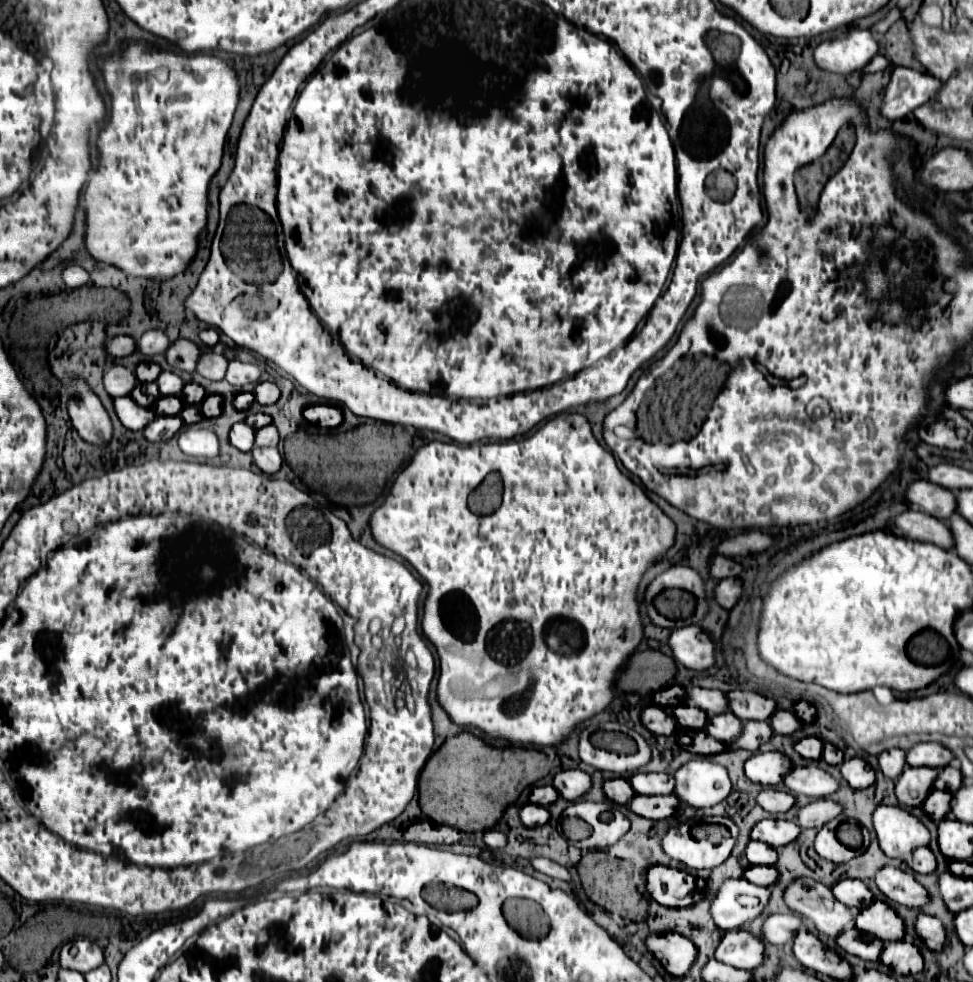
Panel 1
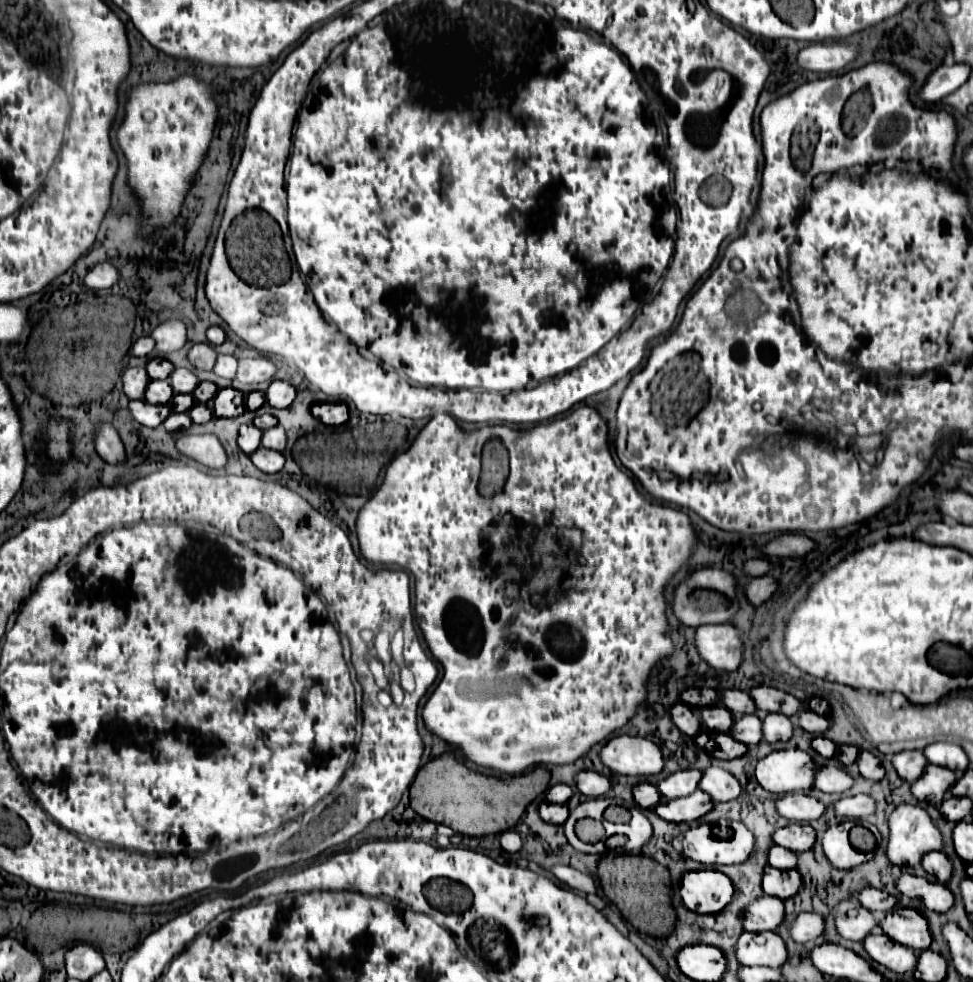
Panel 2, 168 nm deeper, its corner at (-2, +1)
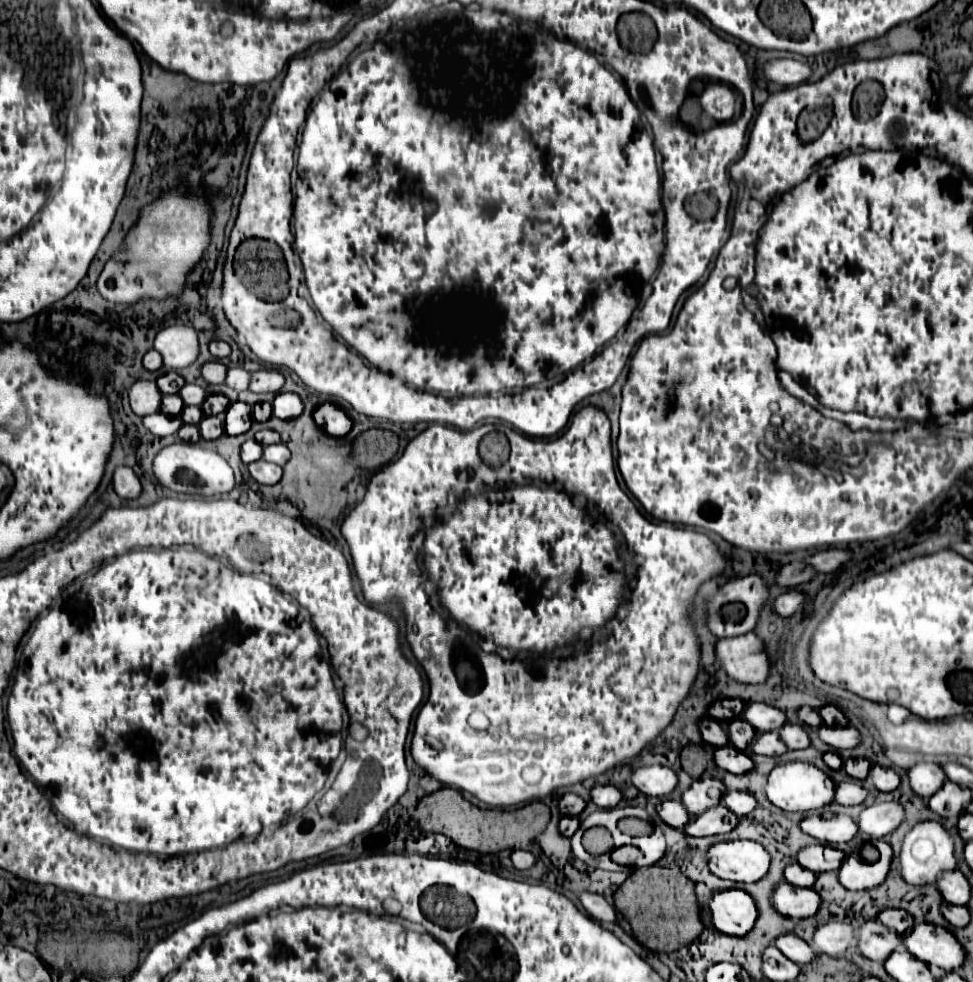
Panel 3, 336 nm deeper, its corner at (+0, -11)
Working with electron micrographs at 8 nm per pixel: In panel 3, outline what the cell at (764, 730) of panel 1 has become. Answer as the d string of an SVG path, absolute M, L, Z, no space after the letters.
M785 725L781 731L779 731L781 739L787 743L787 747L793 751L793 749L807 749L811 745L811 739L809 739L809 733L801 727L801 725Z

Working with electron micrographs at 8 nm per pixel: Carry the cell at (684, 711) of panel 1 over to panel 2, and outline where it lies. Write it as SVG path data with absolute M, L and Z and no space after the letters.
M711 705L711 707L701 707L701 723L711 729L711 731L723 731L727 733L731 723L733 723L733 715L731 711L727 711L725 707L719 705Z

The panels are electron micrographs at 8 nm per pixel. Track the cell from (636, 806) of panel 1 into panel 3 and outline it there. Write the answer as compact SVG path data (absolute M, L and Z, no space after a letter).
M717 805L695 819L691 819L689 825L685 825L685 833L693 837L705 837L705 835L719 835L719 833L729 833L735 829L739 823L737 815L733 815L727 807Z

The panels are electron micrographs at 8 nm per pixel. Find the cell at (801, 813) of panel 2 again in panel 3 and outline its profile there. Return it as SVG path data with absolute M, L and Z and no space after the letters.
M833 813L811 815L803 819L799 827L807 835L819 839L821 843L849 843L859 833L855 819L851 819L849 815L833 815Z

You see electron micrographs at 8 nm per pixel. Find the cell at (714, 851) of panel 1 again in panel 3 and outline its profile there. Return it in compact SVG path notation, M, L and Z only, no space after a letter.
M723 841L707 851L709 869L735 883L757 883L769 871L769 851L755 841Z

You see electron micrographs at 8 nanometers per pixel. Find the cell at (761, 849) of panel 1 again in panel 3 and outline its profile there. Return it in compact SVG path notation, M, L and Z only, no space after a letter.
M791 863L787 869L785 869L785 881L795 885L795 887L813 887L817 875L805 867L801 867L799 863Z

